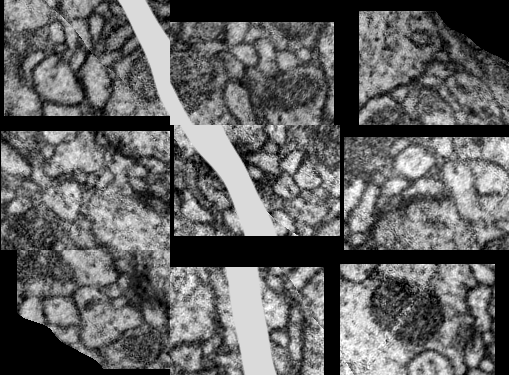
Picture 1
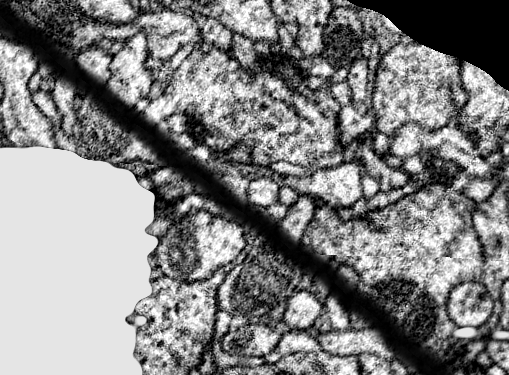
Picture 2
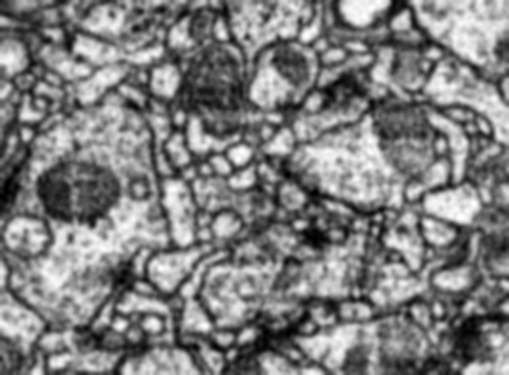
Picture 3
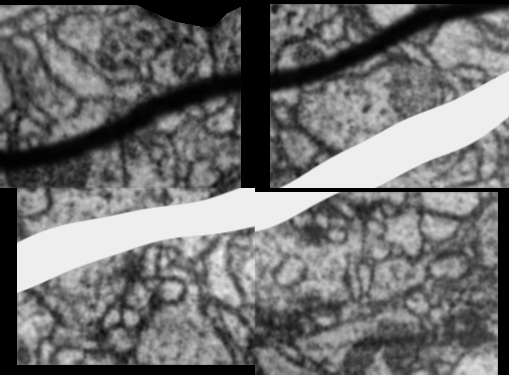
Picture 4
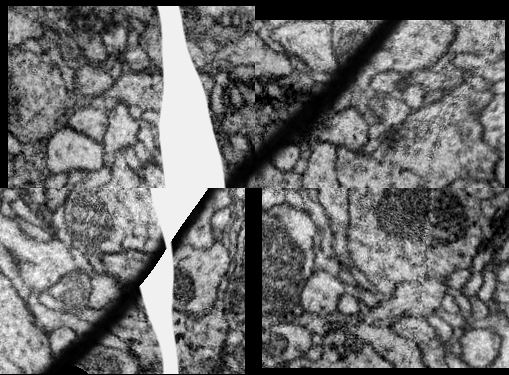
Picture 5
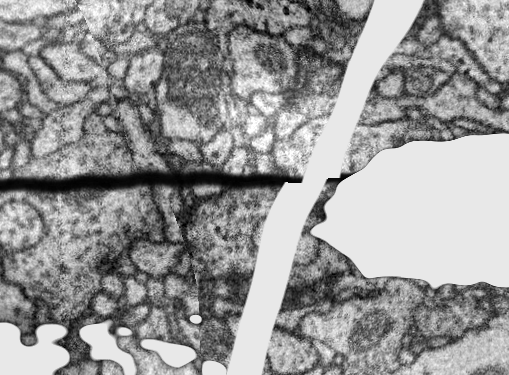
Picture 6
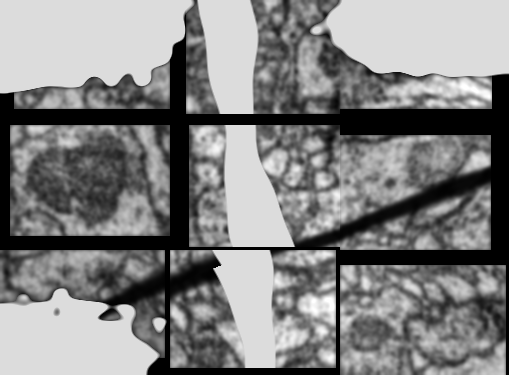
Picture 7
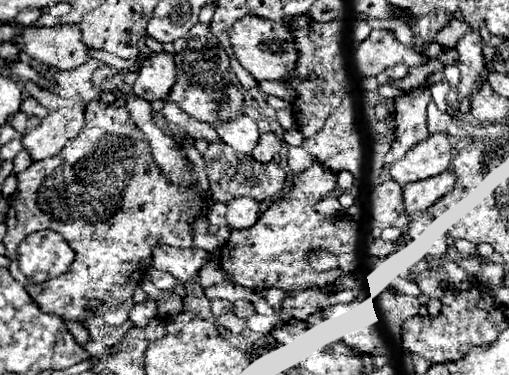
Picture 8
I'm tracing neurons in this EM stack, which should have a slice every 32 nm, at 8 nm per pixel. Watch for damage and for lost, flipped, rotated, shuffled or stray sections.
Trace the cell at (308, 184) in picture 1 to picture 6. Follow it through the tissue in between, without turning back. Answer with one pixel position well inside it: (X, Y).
(189, 152)

